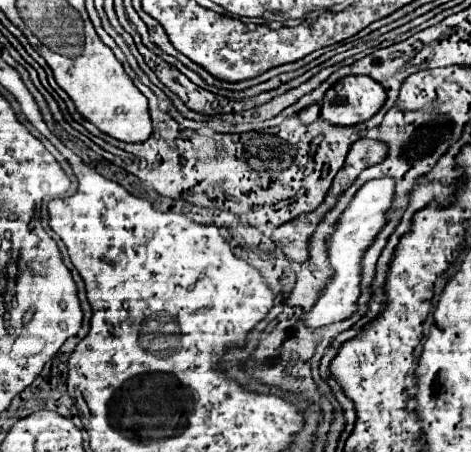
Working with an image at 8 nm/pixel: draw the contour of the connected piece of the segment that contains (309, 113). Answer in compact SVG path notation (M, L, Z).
M309 105L309 107L305 107L297 117L299 117L299 121L303 121L303 123L313 123L313 121L319 119L319 111L321 111L321 105Z

